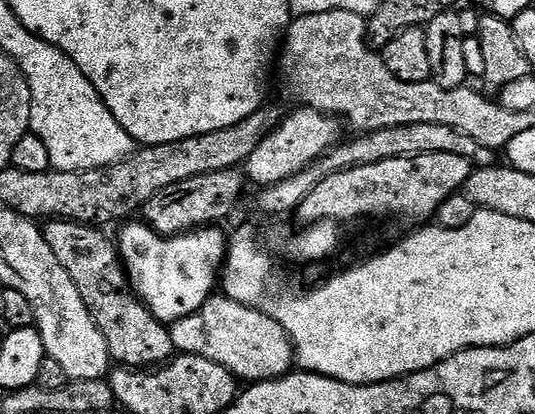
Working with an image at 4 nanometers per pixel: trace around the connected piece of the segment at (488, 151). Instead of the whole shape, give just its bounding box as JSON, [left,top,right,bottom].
[257,122,494,216]

